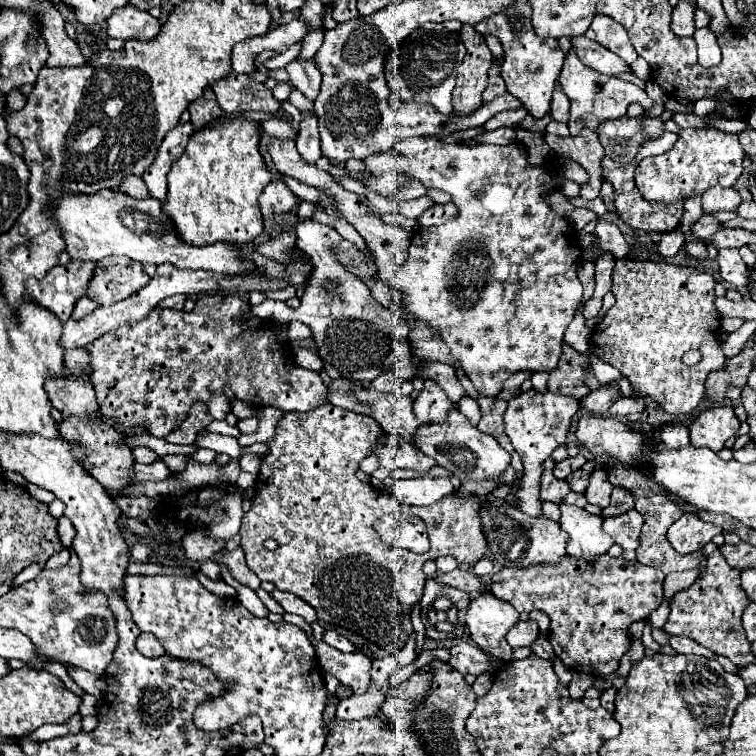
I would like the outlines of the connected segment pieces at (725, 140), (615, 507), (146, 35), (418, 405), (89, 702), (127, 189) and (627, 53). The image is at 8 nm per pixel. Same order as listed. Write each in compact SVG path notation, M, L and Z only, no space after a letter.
M687 128L679 132L675 146L667 154L643 158L635 170L635 184L647 202L687 202L693 194L703 194L707 188L731 188L743 172L743 148L737 134L717 128Z
M617 486L611 494L611 504L607 508L603 508L601 516L617 516L617 514L623 514L627 510L633 508L633 494L627 490L627 488L621 488Z
M131 4L117 8L109 18L107 18L107 34L111 38L121 38L121 40L143 40L149 42L159 34L161 24L157 18L153 18L149 12L139 10Z
M425 380L425 388L419 392L419 396L413 402L413 412L419 420L419 424L445 422L447 414L455 408L459 408L459 406L455 402L451 402L447 398L447 394L433 380Z
M85 694L83 696L83 704L81 704L81 716L85 718L85 716L96 715L99 711L99 702L95 696L89 696L89 694Z
M131 174L131 176L123 178L123 182L121 182L119 188L123 188L123 192L129 194L129 196L133 196L133 198L145 198L147 196L147 186L145 186L145 182L143 182L141 176L133 176Z
M597 14L593 18L593 22L591 22L589 30L585 32L585 36L589 40L599 42L601 46L615 52L617 56L621 56L627 64L631 64L637 58L637 52L631 46L631 40L629 40L625 28L619 22L615 22L613 18L607 18L605 14Z

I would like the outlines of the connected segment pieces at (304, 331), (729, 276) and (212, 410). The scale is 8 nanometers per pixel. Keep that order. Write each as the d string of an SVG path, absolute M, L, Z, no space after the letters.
M291 322L289 324L289 340L309 340L311 338L311 330L301 324L301 322Z
M721 248L719 250L719 268L721 268L721 278L733 286L743 288L747 284L745 278L745 264L737 252L737 248Z
M215 394L209 402L209 414L215 420L225 420L229 412L231 412L231 400L225 394Z

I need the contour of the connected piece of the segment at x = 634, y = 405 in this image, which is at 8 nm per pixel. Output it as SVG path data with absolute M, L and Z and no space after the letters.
M623 396L617 402L613 402L609 414L613 418L625 418L625 416L629 416L633 412L643 412L643 410L645 410L645 406L643 406L643 402L639 398L625 398Z

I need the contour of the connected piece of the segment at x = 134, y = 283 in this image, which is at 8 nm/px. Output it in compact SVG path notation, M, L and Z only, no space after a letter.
M123 256L103 258L97 264L87 296L101 306L111 306L147 286L151 278L145 274L143 264L131 262Z

